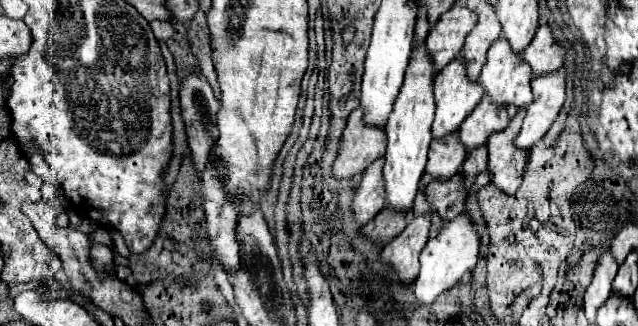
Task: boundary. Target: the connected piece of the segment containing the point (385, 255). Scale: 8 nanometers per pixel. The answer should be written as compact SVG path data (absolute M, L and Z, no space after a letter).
M416 216L394 242L386 244L382 250L382 262L398 272L398 280L408 288L418 276L418 258L428 242L430 220L426 216Z

